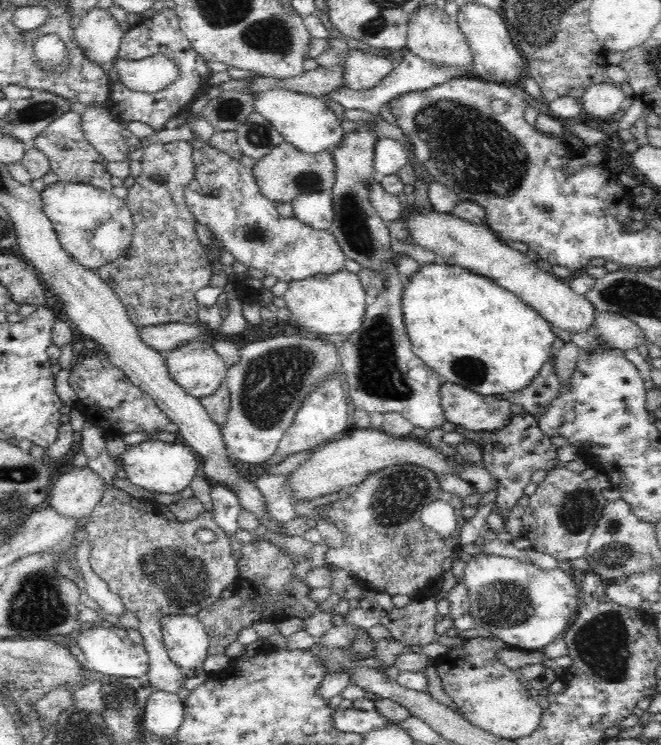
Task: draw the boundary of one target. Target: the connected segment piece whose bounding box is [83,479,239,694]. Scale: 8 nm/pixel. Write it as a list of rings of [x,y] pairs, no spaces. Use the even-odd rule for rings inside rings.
[[[108,479],[103,497],[94,507],[87,523],[83,526],[90,541],[89,563],[96,576],[99,576],[109,589],[122,601],[125,610],[136,613],[137,630],[142,634],[143,647],[148,653],[149,669],[146,679],[154,690],[176,694],[184,685],[186,678],[176,663],[170,660],[163,641],[163,623],[170,615],[194,616],[203,608],[214,604],[220,598],[222,590],[228,584],[236,582],[238,567],[237,560],[232,556],[228,536],[218,527],[212,512],[204,510],[196,520],[186,522],[167,520],[155,502],[147,503],[134,498],[116,488]],[[200,528],[209,528],[216,533],[216,540],[210,544],[201,544],[196,538]]]

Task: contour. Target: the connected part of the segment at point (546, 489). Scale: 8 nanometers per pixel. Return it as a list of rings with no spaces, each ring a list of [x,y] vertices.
[[[566,467],[548,471],[544,481],[530,496],[521,517],[523,534],[532,543],[531,549],[554,557],[558,563],[586,557],[589,541],[608,502],[602,492],[590,488],[588,480],[584,480],[580,473]]]

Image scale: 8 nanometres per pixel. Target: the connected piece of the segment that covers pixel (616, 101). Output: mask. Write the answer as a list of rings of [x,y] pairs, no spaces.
[[[611,81],[591,84],[579,98],[586,114],[599,122],[611,121],[611,116],[620,110],[620,104],[628,98],[618,84]]]

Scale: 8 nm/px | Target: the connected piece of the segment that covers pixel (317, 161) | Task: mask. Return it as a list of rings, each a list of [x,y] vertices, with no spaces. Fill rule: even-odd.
[[[282,142],[266,156],[257,159],[253,166],[253,175],[260,194],[265,199],[274,204],[292,204],[299,196],[331,190],[336,178],[335,170],[336,165],[330,150],[322,151],[318,155],[305,155],[291,144]]]

